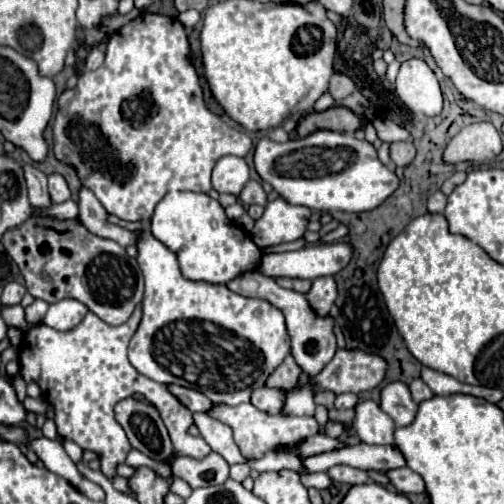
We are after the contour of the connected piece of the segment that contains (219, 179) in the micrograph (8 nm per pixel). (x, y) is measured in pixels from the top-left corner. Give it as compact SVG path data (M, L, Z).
M236 155L220 157L212 171L212 187L218 193L238 195L244 183L248 183L248 179L250 179L248 165L242 157L236 157Z

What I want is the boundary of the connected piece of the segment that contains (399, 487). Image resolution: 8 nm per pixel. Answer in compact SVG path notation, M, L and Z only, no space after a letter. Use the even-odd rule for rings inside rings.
M398 467L398 469L390 469L386 471L390 483L394 485L396 491L408 495L408 493L424 493L424 481L420 479L420 475L416 475L412 469L408 467Z

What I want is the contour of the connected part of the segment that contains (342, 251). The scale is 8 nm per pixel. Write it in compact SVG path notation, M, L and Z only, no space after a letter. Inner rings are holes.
M328 243L328 245L308 245L298 251L264 255L258 267L260 273L268 277L296 277L296 279L316 279L324 275L336 275L352 259L350 243Z

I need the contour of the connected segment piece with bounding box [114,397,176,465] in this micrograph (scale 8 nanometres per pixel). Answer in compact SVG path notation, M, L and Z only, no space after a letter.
M132 397L122 399L114 407L116 421L128 435L128 441L134 449L142 451L146 457L172 465L176 459L170 435L156 407L140 403Z

